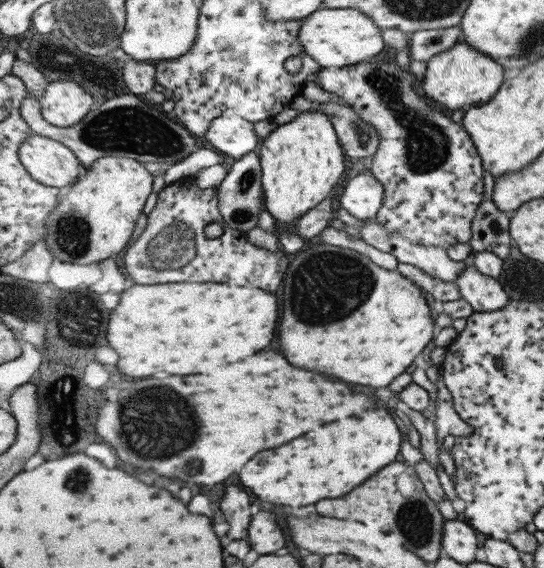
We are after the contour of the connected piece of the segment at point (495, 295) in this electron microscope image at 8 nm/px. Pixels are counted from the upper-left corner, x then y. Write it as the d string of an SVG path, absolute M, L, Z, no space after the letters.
M473 264L465 266L456 277L455 284L467 304L475 312L491 312L502 309L509 301L501 283L496 278L480 274Z

